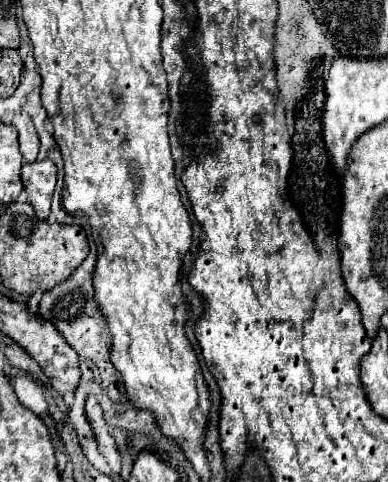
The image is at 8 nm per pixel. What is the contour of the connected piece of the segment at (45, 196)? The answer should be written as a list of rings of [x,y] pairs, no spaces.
[[[49,159],[25,163],[21,169],[23,187],[25,187],[25,191],[29,195],[29,203],[33,205],[39,219],[49,217],[55,179],[57,179],[57,167]]]

